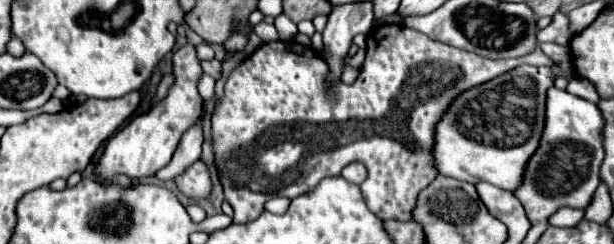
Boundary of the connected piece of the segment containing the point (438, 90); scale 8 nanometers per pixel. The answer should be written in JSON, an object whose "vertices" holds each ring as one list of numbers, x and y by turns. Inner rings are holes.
{"vertices":[[377,25,375,29,371,29,371,33,367,35,367,59,361,67,361,73,359,73,359,79,353,83,353,85,337,85,333,93,325,91,325,75,327,75,327,63,317,57,319,53,315,53,311,47,307,45,301,45,297,41,271,41,271,43,263,43,255,53,251,53,237,69,231,71,229,79,225,81,225,87,223,87,223,97,217,99,215,103,215,109,213,109,213,115,211,115,211,143,213,143,213,155,215,155,215,167,217,167,217,173,219,173,219,181,223,185,223,191,225,191,225,199,231,203,235,215,233,215,233,221,235,223,247,223,247,221,253,221,257,219,261,213,263,213,263,205,267,199,271,197,287,197,287,199,295,199,311,189,317,187,317,183,325,177,333,177,333,175,339,175,341,169,345,167,345,163,351,163,351,161,359,161,367,167,369,171,369,177,367,181,361,185,361,191,363,191,363,197,369,205,369,209,383,221,387,219,395,219,395,221,411,221,411,211,415,209,415,197,419,195,419,191,423,191,423,187,427,187,437,175,439,171,435,171,435,161,431,159,431,147,435,143,435,123,439,123,439,115,443,115,443,111,447,111,447,107,467,89,471,87,477,87,477,85,483,85,523,63,529,63,529,65,551,65,551,59,541,51,541,47,537,45,535,51,531,51,531,55,523,55,519,59,483,59,479,55,473,55,469,51,463,51,463,49,455,49,451,45,445,45,445,43,439,43,439,41,433,41,429,39,427,35,415,31,415,29,409,29,405,25]]}

